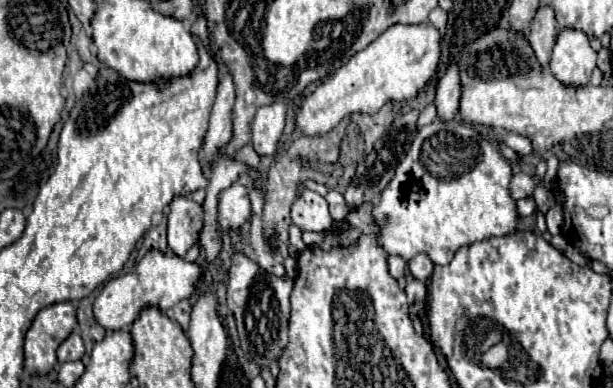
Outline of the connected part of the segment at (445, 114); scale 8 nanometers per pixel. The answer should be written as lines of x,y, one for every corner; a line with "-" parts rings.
452,61
446,69
446,73
438,81
436,89
436,107
438,117
444,121
450,121
456,117
458,105
460,105
460,63

